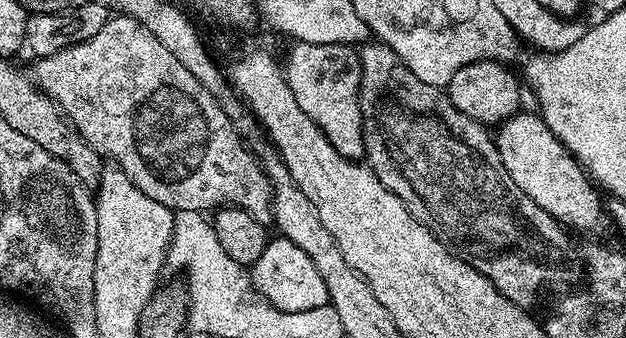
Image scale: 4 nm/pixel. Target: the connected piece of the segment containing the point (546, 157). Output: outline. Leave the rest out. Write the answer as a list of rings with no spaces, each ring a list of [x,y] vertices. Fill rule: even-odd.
[[[521,110],[505,120],[495,129],[494,139],[502,166],[506,166],[506,174],[510,174],[510,178],[514,178],[514,183],[522,189],[522,194],[527,194],[536,205],[542,206],[546,214],[573,233],[589,232],[592,236],[600,236],[610,228],[601,189],[535,111]]]

